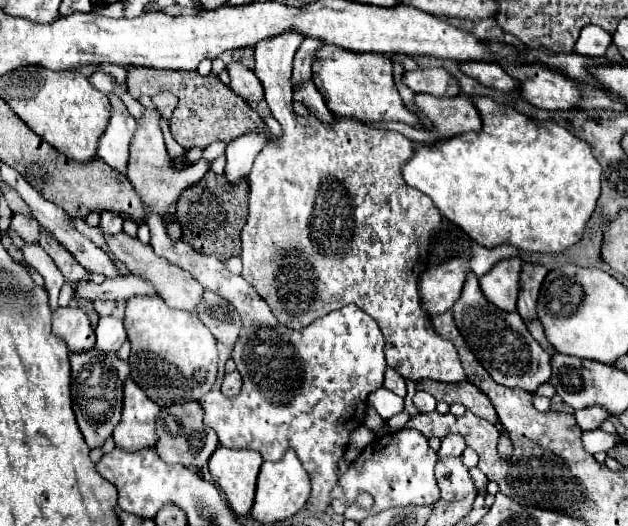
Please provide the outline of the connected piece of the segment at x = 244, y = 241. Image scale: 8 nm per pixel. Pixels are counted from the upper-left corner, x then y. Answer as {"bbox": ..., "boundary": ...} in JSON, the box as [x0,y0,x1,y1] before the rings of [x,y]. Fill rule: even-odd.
{"bbox":[241,32,465,382],"boundary":[[[285,32],[279,34],[277,38],[269,38],[263,40],[255,46],[255,76],[261,80],[263,88],[265,88],[265,100],[269,104],[269,110],[273,112],[275,120],[283,126],[283,136],[277,138],[275,142],[269,142],[255,158],[253,170],[249,174],[249,220],[247,226],[241,230],[241,260],[243,260],[243,272],[241,276],[257,290],[257,294],[269,304],[273,316],[277,318],[277,322],[281,322],[283,326],[291,328],[291,330],[301,330],[307,324],[311,324],[313,320],[339,310],[347,304],[355,304],[361,310],[365,310],[381,328],[383,336],[385,336],[385,358],[387,364],[391,368],[395,368],[403,378],[407,380],[423,380],[423,378],[431,378],[437,382],[463,382],[465,380],[465,370],[457,358],[457,350],[453,348],[453,344],[445,338],[441,338],[433,326],[431,320],[427,316],[427,312],[421,308],[421,300],[419,300],[419,292],[417,292],[417,280],[425,270],[427,264],[427,250],[429,250],[429,240],[431,236],[441,228],[441,214],[439,210],[433,206],[433,202],[429,200],[429,196],[425,196],[423,192],[411,188],[405,184],[403,176],[401,176],[401,166],[403,162],[407,162],[415,148],[413,142],[407,140],[403,134],[399,132],[391,132],[391,130],[377,130],[377,128],[367,128],[357,120],[351,118],[337,118],[335,124],[327,126],[323,122],[319,122],[315,116],[311,118],[301,118],[293,112],[293,86],[291,86],[291,66],[293,66],[293,56],[297,52],[297,48],[301,46],[305,38],[297,32]]]}

